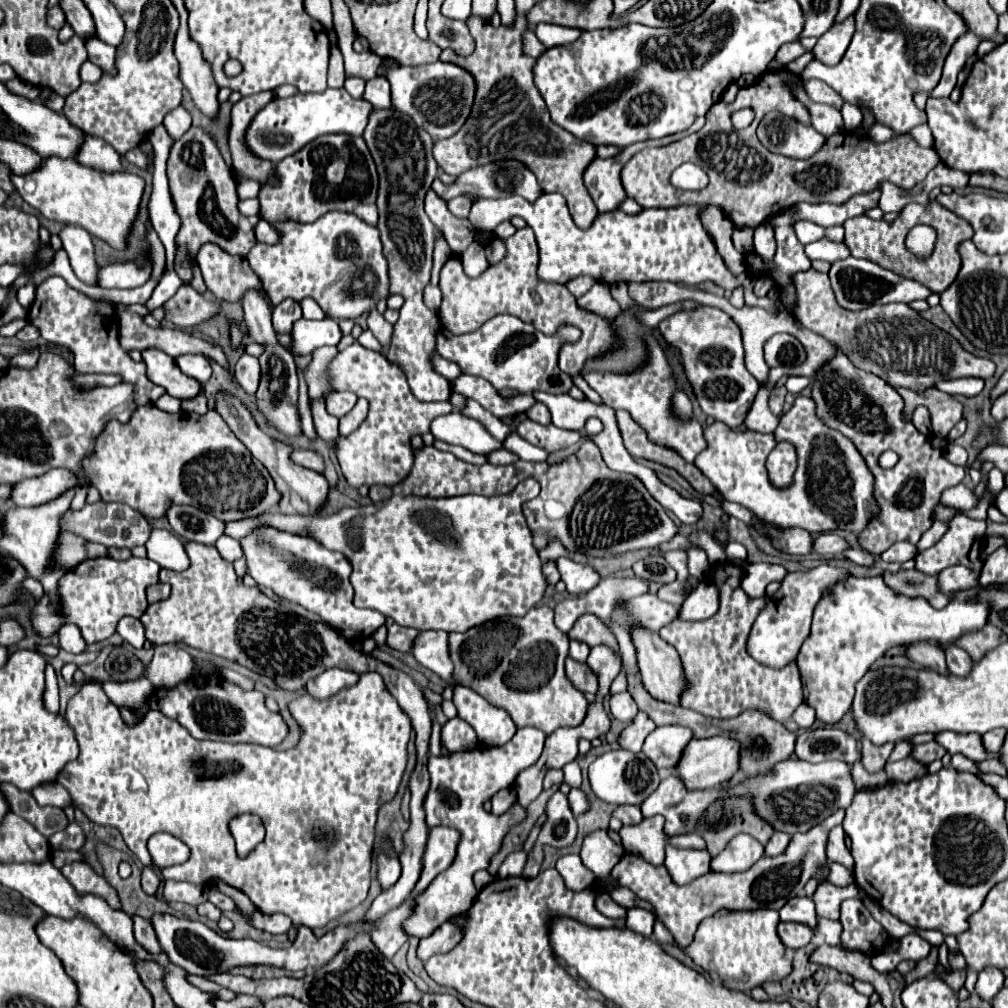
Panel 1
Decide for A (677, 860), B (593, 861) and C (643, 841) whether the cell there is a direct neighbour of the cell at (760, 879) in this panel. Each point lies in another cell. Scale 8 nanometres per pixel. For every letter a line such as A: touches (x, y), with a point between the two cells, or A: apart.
A: touches (677, 883)
B: touches (614, 865)
C: touches (643, 859)

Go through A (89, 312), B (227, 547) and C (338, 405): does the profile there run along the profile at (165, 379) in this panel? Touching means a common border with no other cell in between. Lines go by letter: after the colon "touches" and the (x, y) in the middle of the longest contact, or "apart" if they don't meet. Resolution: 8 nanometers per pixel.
A: touches (150, 379)
B: apart
C: apart

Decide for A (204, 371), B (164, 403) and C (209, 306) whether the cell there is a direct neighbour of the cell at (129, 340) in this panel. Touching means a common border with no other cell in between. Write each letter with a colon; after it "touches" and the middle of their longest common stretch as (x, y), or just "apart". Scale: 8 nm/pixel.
A: touches (194, 354)
B: apart
C: touches (182, 328)

